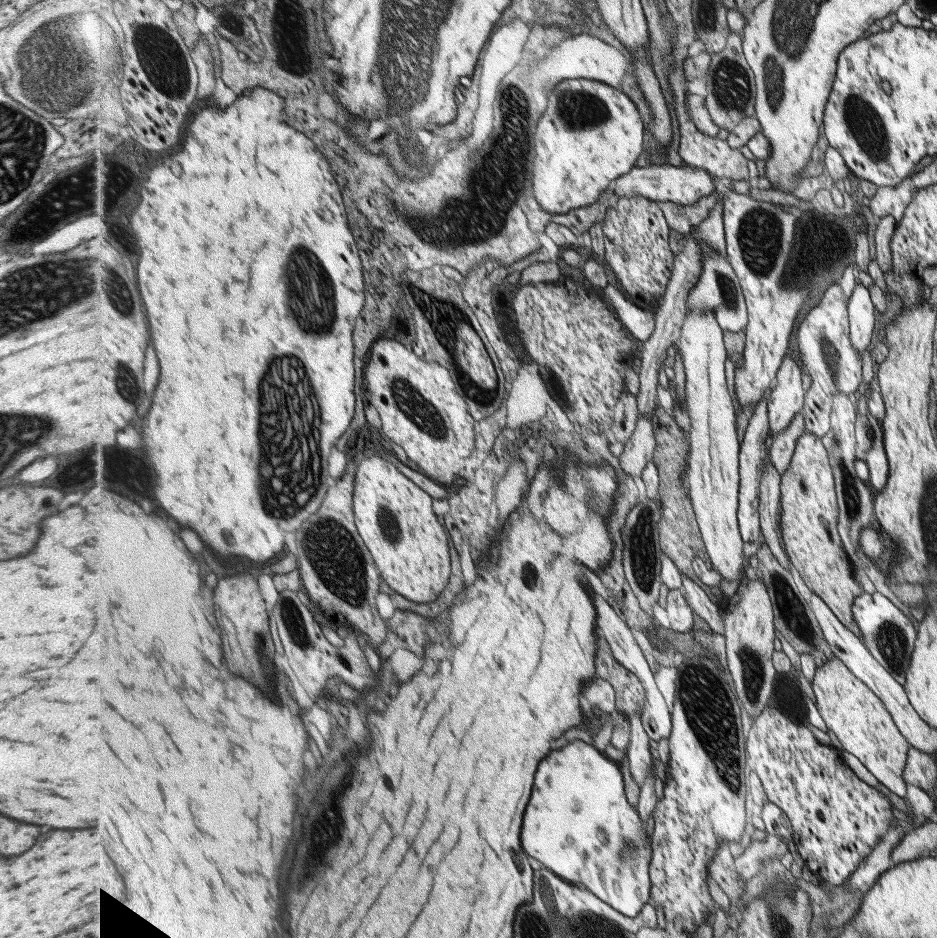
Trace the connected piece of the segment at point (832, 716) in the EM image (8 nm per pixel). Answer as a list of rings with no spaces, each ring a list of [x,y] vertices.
[[[835,657],[816,667],[810,686],[818,713],[827,730],[833,732],[833,736],[841,744],[841,749],[853,754],[887,790],[904,798],[907,784],[903,774],[909,743],[903,738],[878,695]]]

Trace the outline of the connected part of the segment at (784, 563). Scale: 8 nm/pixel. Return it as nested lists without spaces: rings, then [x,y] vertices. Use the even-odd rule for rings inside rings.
[[[764,458],[759,481],[759,526],[764,544],[769,548],[771,555],[783,569],[788,570],[790,562],[779,544],[779,536],[775,531],[775,526],[778,525],[775,516],[780,507],[780,477],[780,474],[768,463],[768,458]]]

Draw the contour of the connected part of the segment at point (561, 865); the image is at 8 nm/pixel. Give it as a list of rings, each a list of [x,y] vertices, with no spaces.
[[[575,739],[572,743],[568,743],[567,746],[553,750],[551,756],[546,757],[547,760],[543,760],[543,766],[539,766],[539,774],[537,774],[537,780],[535,780],[535,794],[531,798],[531,806],[527,808],[527,814],[525,814],[525,824],[523,824],[523,846],[527,850],[527,854],[531,854],[533,858],[541,860],[549,870],[553,870],[557,876],[569,880],[569,882],[581,882],[586,888],[593,894],[596,894],[601,900],[610,904],[613,908],[619,910],[623,914],[635,918],[642,912],[643,907],[646,904],[652,902],[652,878],[650,877],[650,864],[652,861],[652,844],[649,844],[645,838],[645,832],[643,832],[643,820],[640,817],[637,807],[629,801],[628,796],[625,796],[625,783],[626,779],[624,774],[621,774],[621,767],[617,766],[613,760],[609,760],[607,756],[603,756],[594,745],[587,744],[583,740]]]

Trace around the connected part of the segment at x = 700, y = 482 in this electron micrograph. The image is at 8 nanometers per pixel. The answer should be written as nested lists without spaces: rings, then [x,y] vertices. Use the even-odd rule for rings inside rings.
[[[689,311],[682,335],[675,345],[677,352],[682,356],[685,368],[685,400],[689,414],[692,416],[692,429],[689,434],[690,456],[688,457],[690,476],[690,496],[700,524],[702,537],[706,546],[707,554],[711,558],[712,567],[727,581],[741,581],[741,573],[745,574],[745,542],[739,526],[739,493],[741,492],[741,450],[737,434],[737,414],[733,406],[733,398],[727,390],[727,379],[730,374],[725,374],[725,362],[727,362],[727,349],[725,348],[726,335],[724,328],[715,320],[715,314],[711,311],[697,313]]]

